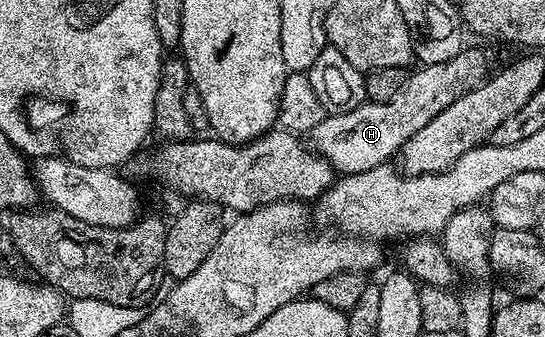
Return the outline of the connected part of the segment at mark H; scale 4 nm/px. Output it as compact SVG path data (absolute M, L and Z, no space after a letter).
M471 45L465 46L445 63L417 66L390 101L365 101L350 113L325 114L323 121L314 125L310 132L311 146L316 154L324 156L333 172L340 175L366 173L366 169L385 166L391 160L388 158L391 155L393 158L404 143L410 141L422 125L426 125L426 121L442 113L442 109L446 109L446 105L454 102L459 95L479 87L489 74L487 71L483 53Z

